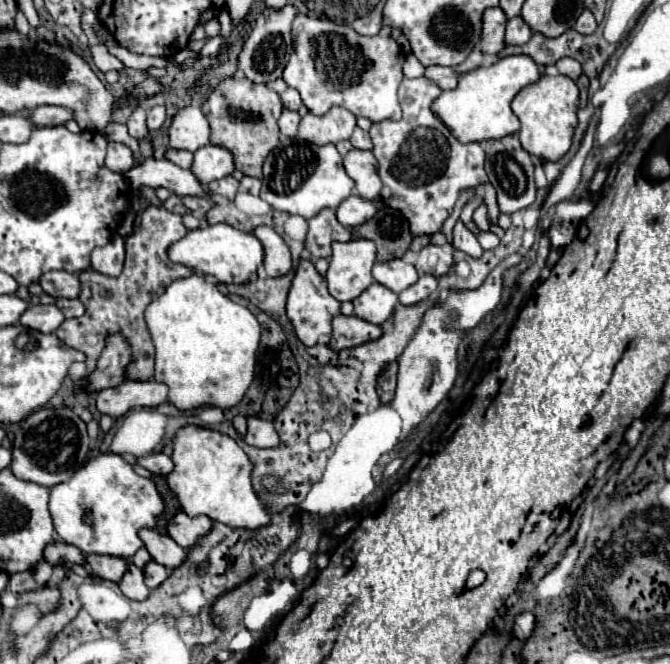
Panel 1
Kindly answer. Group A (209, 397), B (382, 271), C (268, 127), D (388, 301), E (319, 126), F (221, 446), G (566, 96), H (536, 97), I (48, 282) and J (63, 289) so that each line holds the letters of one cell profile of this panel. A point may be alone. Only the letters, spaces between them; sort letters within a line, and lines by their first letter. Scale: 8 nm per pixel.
A
B
C
D
E
F
G H
I J

